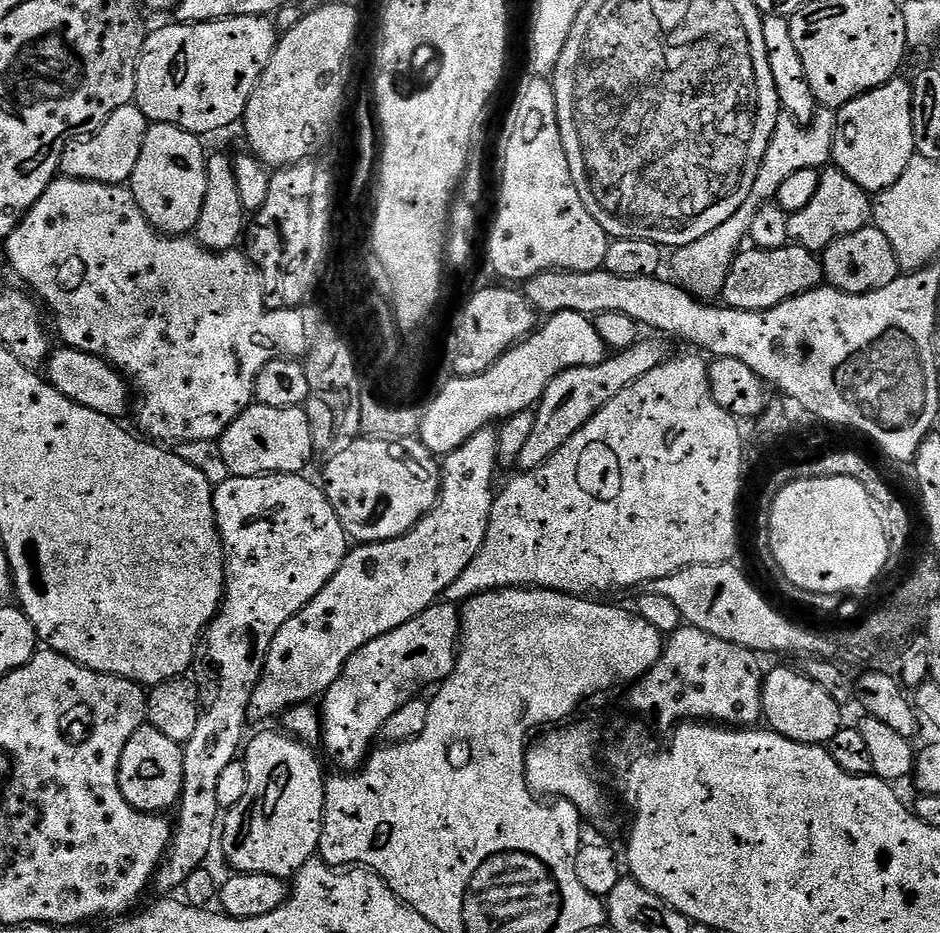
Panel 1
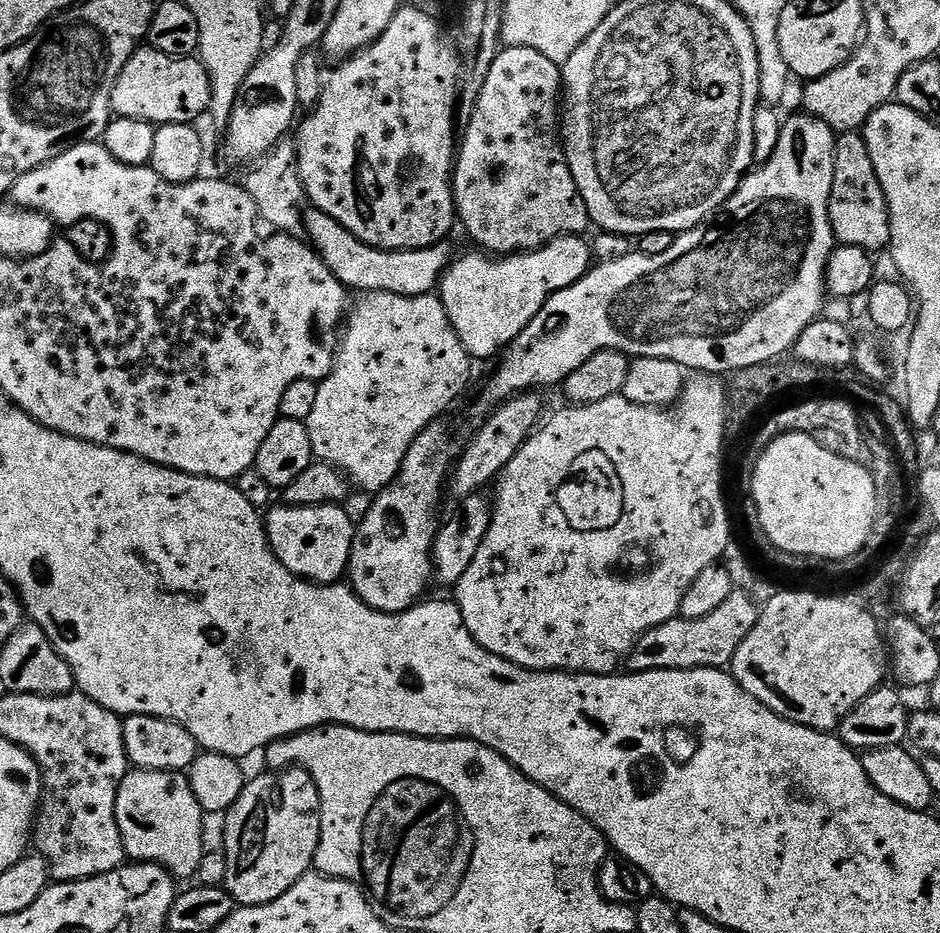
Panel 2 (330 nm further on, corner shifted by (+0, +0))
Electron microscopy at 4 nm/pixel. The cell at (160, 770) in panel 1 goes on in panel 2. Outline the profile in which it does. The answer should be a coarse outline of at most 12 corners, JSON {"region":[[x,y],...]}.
{"region":[[184,772],[120,780],[129,861],[195,877],[206,814]]}

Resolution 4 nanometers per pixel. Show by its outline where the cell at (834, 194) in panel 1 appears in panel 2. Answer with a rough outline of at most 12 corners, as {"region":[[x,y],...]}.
{"region":[[859,131],[837,135],[828,217],[841,245],[891,245]]}

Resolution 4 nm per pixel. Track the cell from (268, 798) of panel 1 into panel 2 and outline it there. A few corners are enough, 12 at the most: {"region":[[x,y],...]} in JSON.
{"region":[[302,766],[245,783],[224,824],[237,905],[313,871],[320,795]]}

